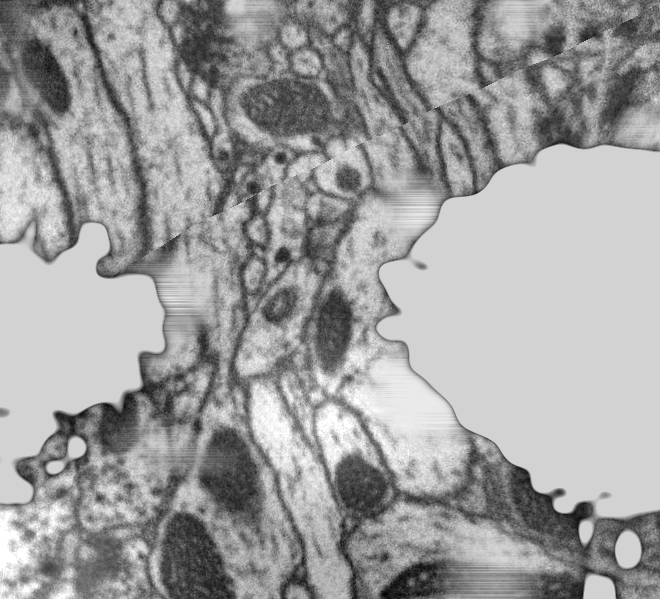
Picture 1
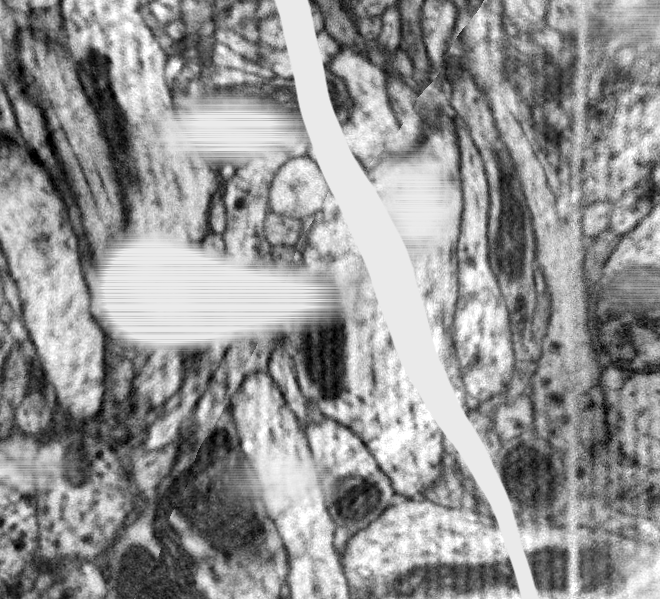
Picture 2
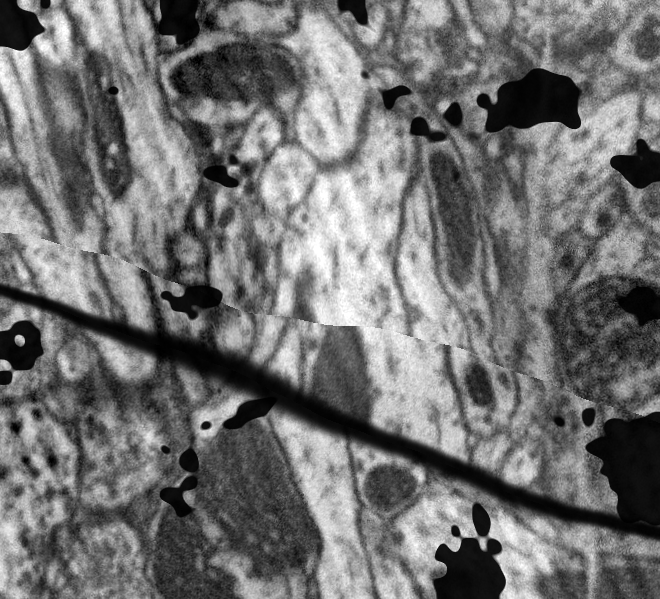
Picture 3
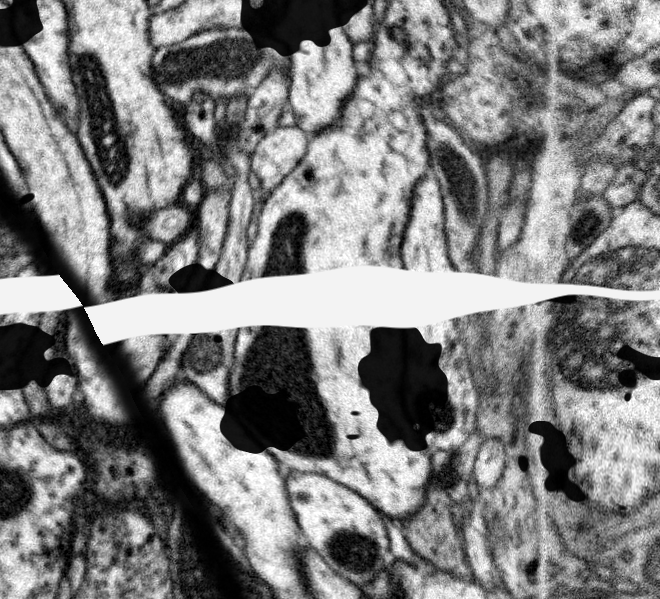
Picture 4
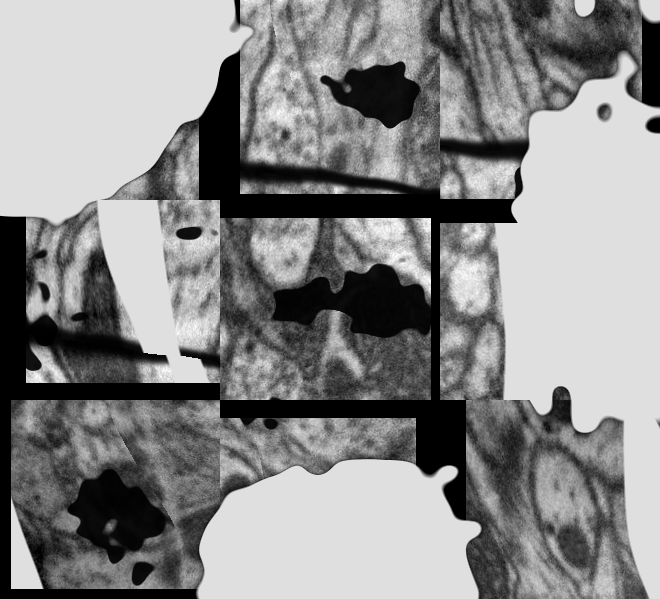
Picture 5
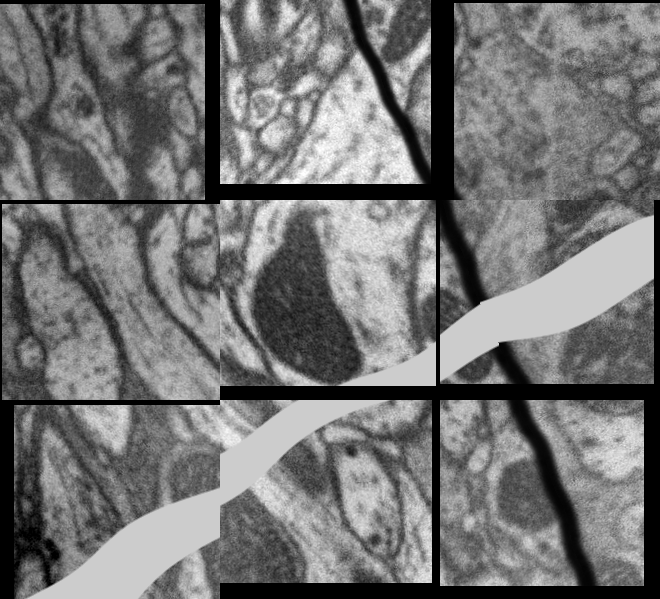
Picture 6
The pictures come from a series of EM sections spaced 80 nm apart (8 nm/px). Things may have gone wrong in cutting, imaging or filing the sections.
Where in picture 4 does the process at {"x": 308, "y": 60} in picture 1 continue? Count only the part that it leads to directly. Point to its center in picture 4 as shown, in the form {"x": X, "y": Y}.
{"x": 236, "y": 5}

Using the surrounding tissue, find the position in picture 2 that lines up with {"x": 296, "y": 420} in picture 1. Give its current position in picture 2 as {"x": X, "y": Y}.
{"x": 293, "y": 428}

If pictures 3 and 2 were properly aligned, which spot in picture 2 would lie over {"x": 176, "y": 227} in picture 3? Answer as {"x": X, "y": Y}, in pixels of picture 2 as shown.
{"x": 189, "y": 228}

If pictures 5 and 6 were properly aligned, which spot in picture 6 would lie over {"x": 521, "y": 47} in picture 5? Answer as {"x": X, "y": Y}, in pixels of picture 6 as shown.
{"x": 104, "y": 188}

